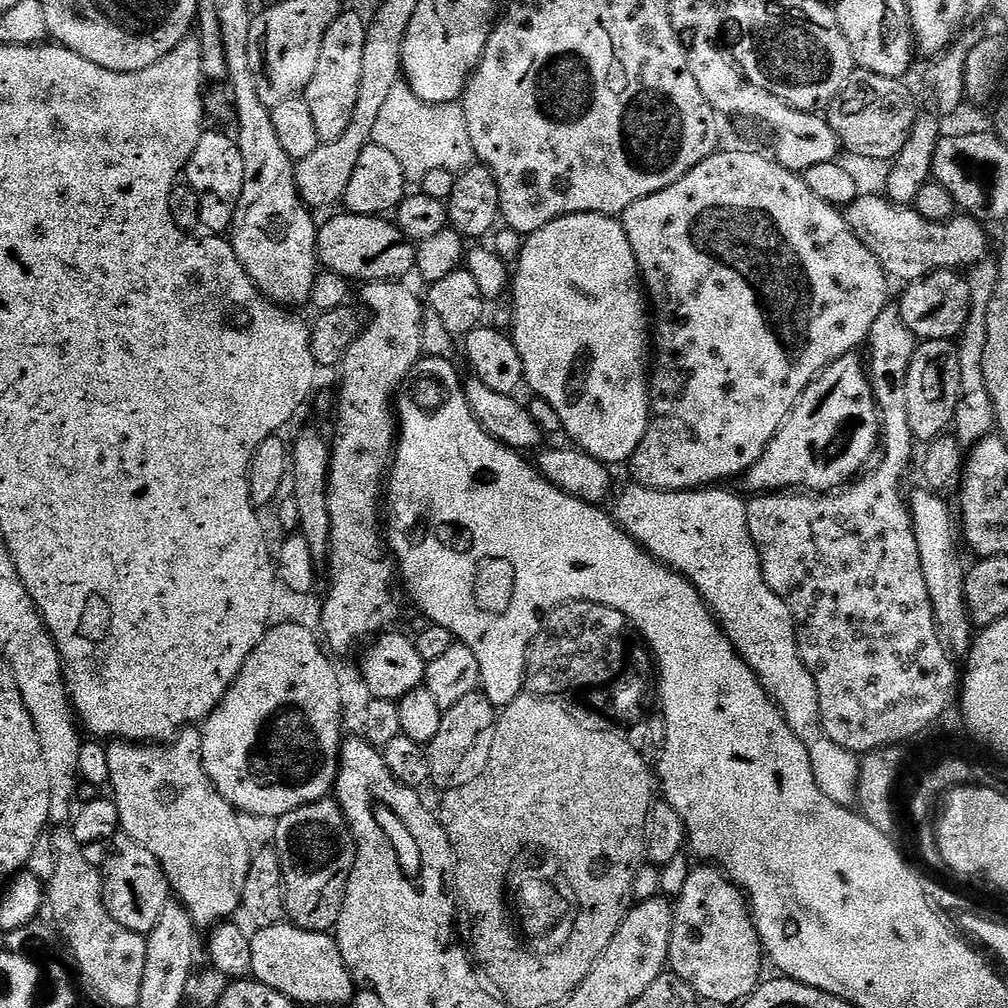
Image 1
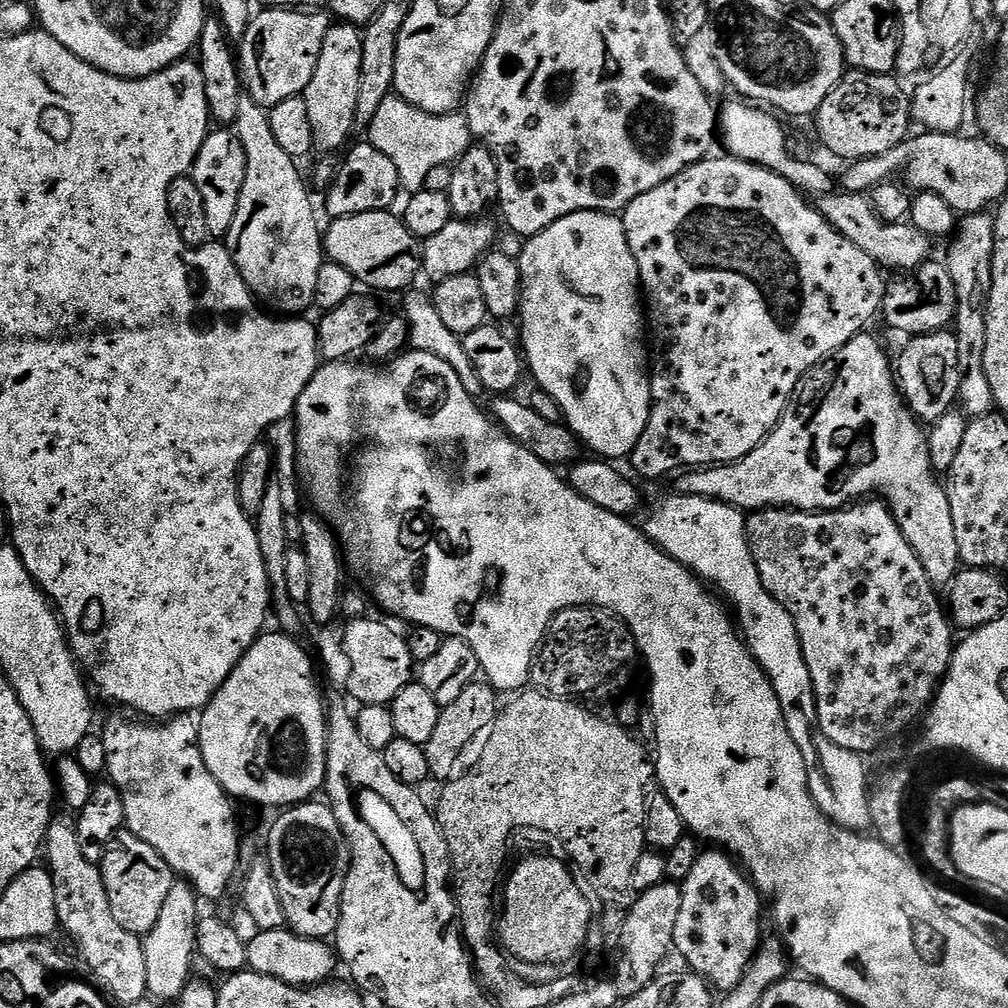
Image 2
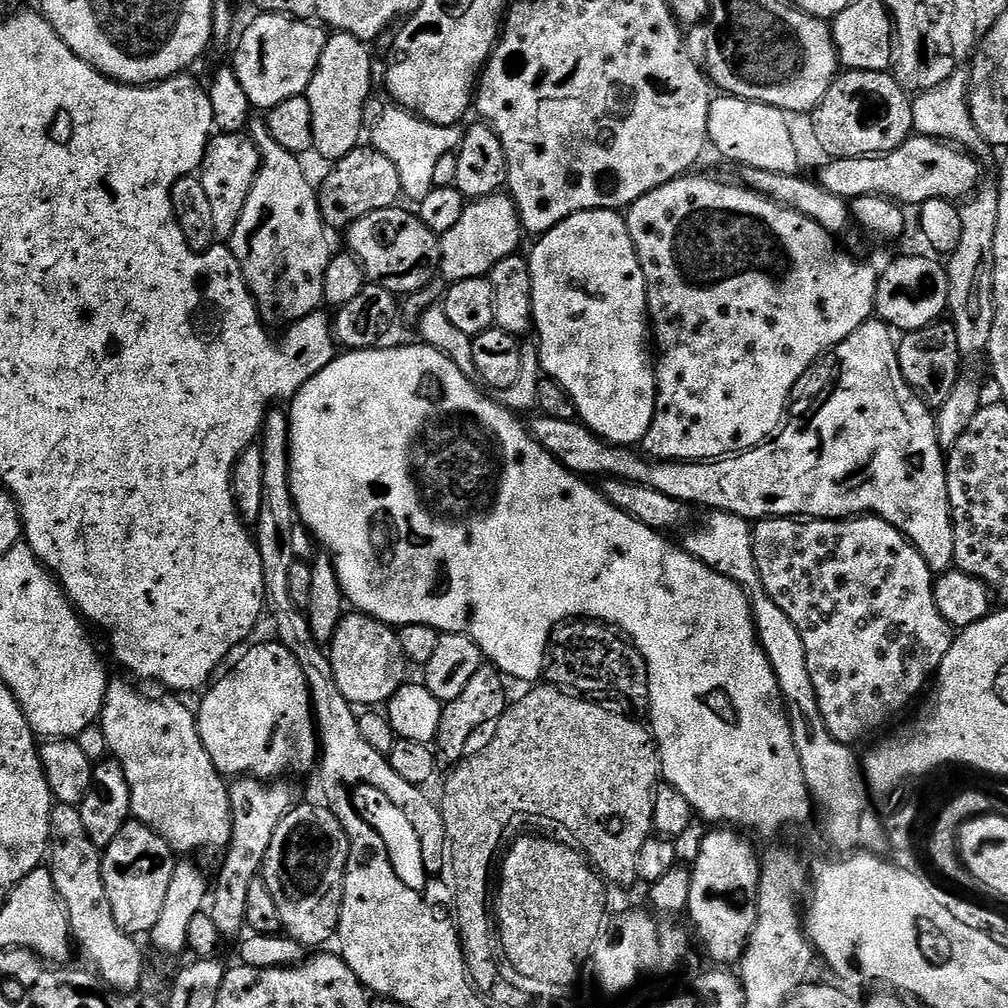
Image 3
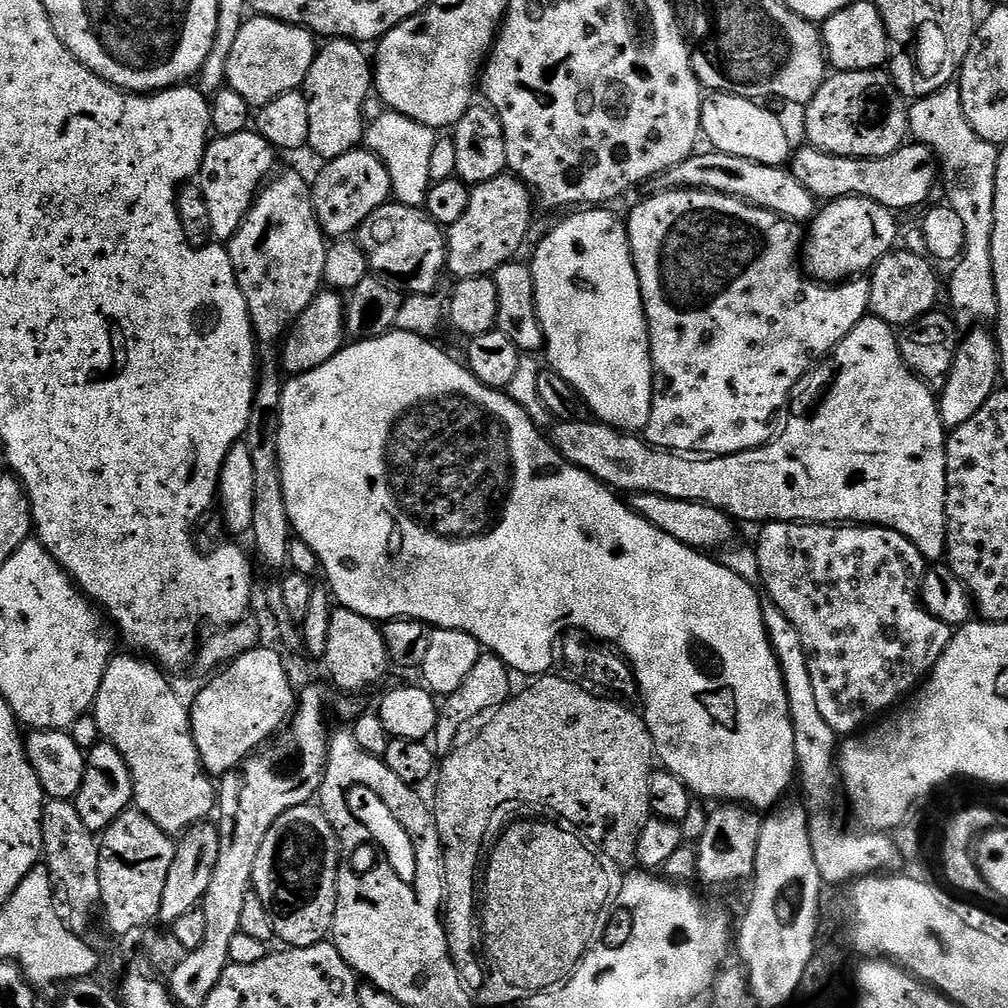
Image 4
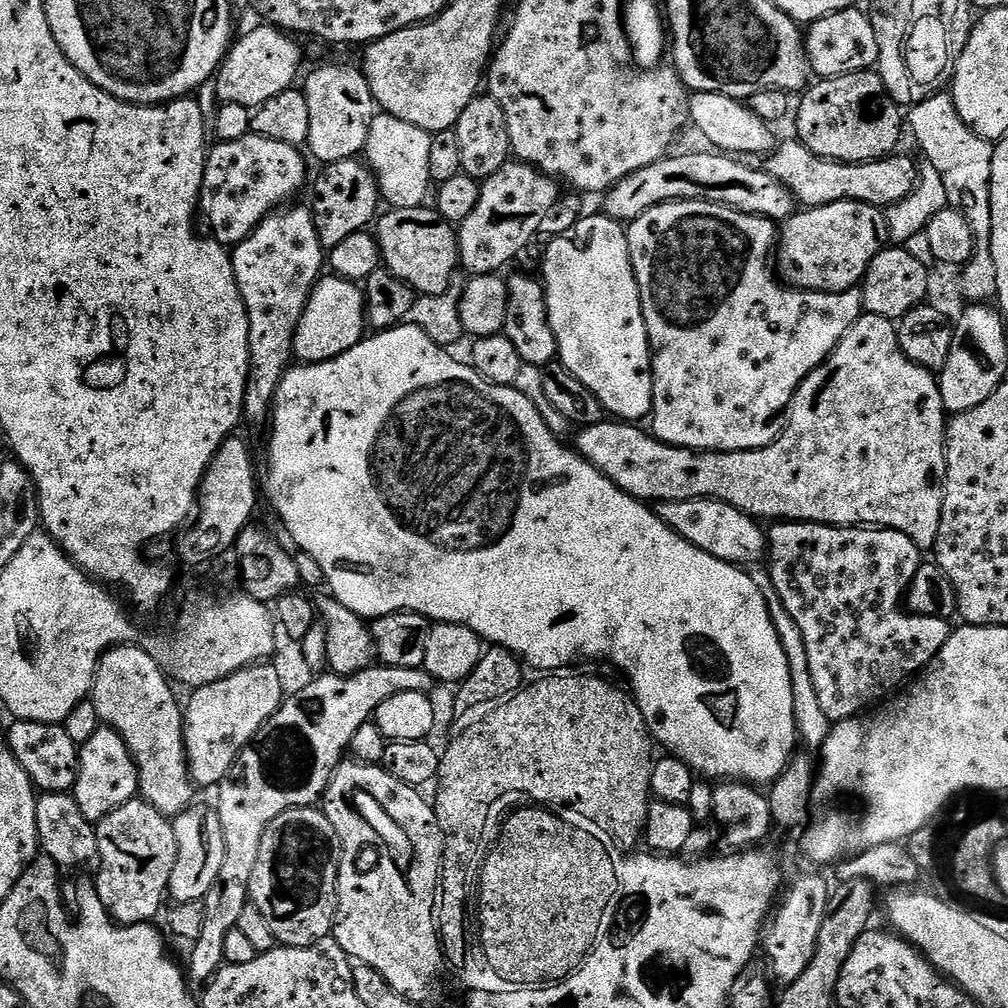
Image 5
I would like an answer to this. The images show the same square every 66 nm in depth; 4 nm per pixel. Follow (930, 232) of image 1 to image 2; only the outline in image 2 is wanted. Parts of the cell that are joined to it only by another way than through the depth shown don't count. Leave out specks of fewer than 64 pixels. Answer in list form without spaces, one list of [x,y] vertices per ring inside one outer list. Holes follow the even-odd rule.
[[[835,190],[819,197],[818,207],[826,222],[830,222],[830,226],[834,226],[838,234],[850,238],[850,242],[854,242],[858,250],[870,254],[870,258],[874,258],[874,262],[880,265],[881,269],[900,268],[896,270],[907,274],[919,268],[931,257],[928,255],[932,252],[933,241],[929,236],[920,232],[911,222],[890,224],[883,220],[876,213],[876,208],[867,195]]]

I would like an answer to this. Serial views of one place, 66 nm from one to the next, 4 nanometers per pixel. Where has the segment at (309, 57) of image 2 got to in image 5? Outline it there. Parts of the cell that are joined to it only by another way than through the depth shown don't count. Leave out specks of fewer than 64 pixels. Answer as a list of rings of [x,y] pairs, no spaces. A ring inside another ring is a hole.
[[[275,26],[252,28],[244,37],[229,47],[224,61],[214,77],[218,86],[218,101],[221,105],[236,103],[249,110],[261,108],[274,94],[282,94],[293,87],[301,75],[300,48],[289,33]]]

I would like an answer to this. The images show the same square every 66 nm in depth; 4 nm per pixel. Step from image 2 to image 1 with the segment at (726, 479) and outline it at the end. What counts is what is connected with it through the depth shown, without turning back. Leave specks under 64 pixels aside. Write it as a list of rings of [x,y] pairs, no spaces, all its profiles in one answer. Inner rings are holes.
[[[856,352],[846,353],[826,365],[810,386],[806,386],[788,421],[768,443],[762,458],[748,469],[749,493],[764,494],[769,490],[835,492],[861,475],[865,465],[877,455],[882,425],[881,411],[872,395],[869,369],[858,357]],[[920,486],[916,493],[910,496],[910,511],[912,513],[912,529],[918,542],[918,558],[922,562],[922,574],[926,578],[926,590],[930,593],[930,606],[934,606],[936,626],[940,630],[940,639],[957,657],[967,657],[974,639],[974,625],[964,593],[964,573],[966,564],[960,561],[960,552],[956,549],[958,532],[952,529],[954,512],[944,505],[943,495],[937,494],[927,487]]]

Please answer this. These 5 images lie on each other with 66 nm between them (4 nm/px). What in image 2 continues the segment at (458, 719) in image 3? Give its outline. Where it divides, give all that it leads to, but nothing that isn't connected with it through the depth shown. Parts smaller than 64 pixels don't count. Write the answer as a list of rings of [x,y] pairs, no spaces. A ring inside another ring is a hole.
[[[475,680],[462,690],[462,695],[455,702],[441,707],[438,726],[430,742],[424,744],[424,753],[430,762],[430,777],[433,781],[447,782],[453,779],[460,755],[467,750],[470,742],[478,734],[483,735],[499,716],[500,701],[498,702],[498,699],[500,699],[499,695],[491,684],[484,680]]]

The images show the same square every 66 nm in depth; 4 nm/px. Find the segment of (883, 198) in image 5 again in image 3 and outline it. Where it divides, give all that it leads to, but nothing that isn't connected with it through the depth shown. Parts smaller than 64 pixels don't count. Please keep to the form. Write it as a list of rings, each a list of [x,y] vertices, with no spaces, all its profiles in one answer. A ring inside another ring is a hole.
[[[913,134],[902,142],[902,146],[879,156],[833,158],[825,168],[819,169],[818,183],[830,190],[830,194],[838,194],[838,198],[849,202],[860,196],[885,196],[901,206],[919,206],[934,198],[956,202],[977,191],[982,180],[980,164],[977,157],[959,147]]]

